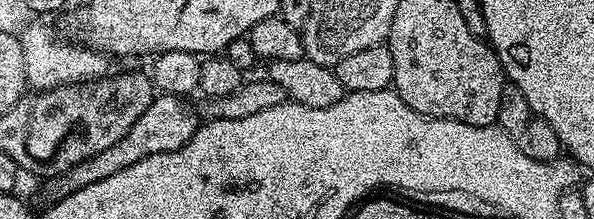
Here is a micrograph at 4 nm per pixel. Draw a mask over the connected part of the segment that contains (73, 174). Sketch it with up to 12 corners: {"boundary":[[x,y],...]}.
{"boundary":[[156,95],[125,138],[48,179],[60,200],[141,162],[181,150],[201,116]]}

